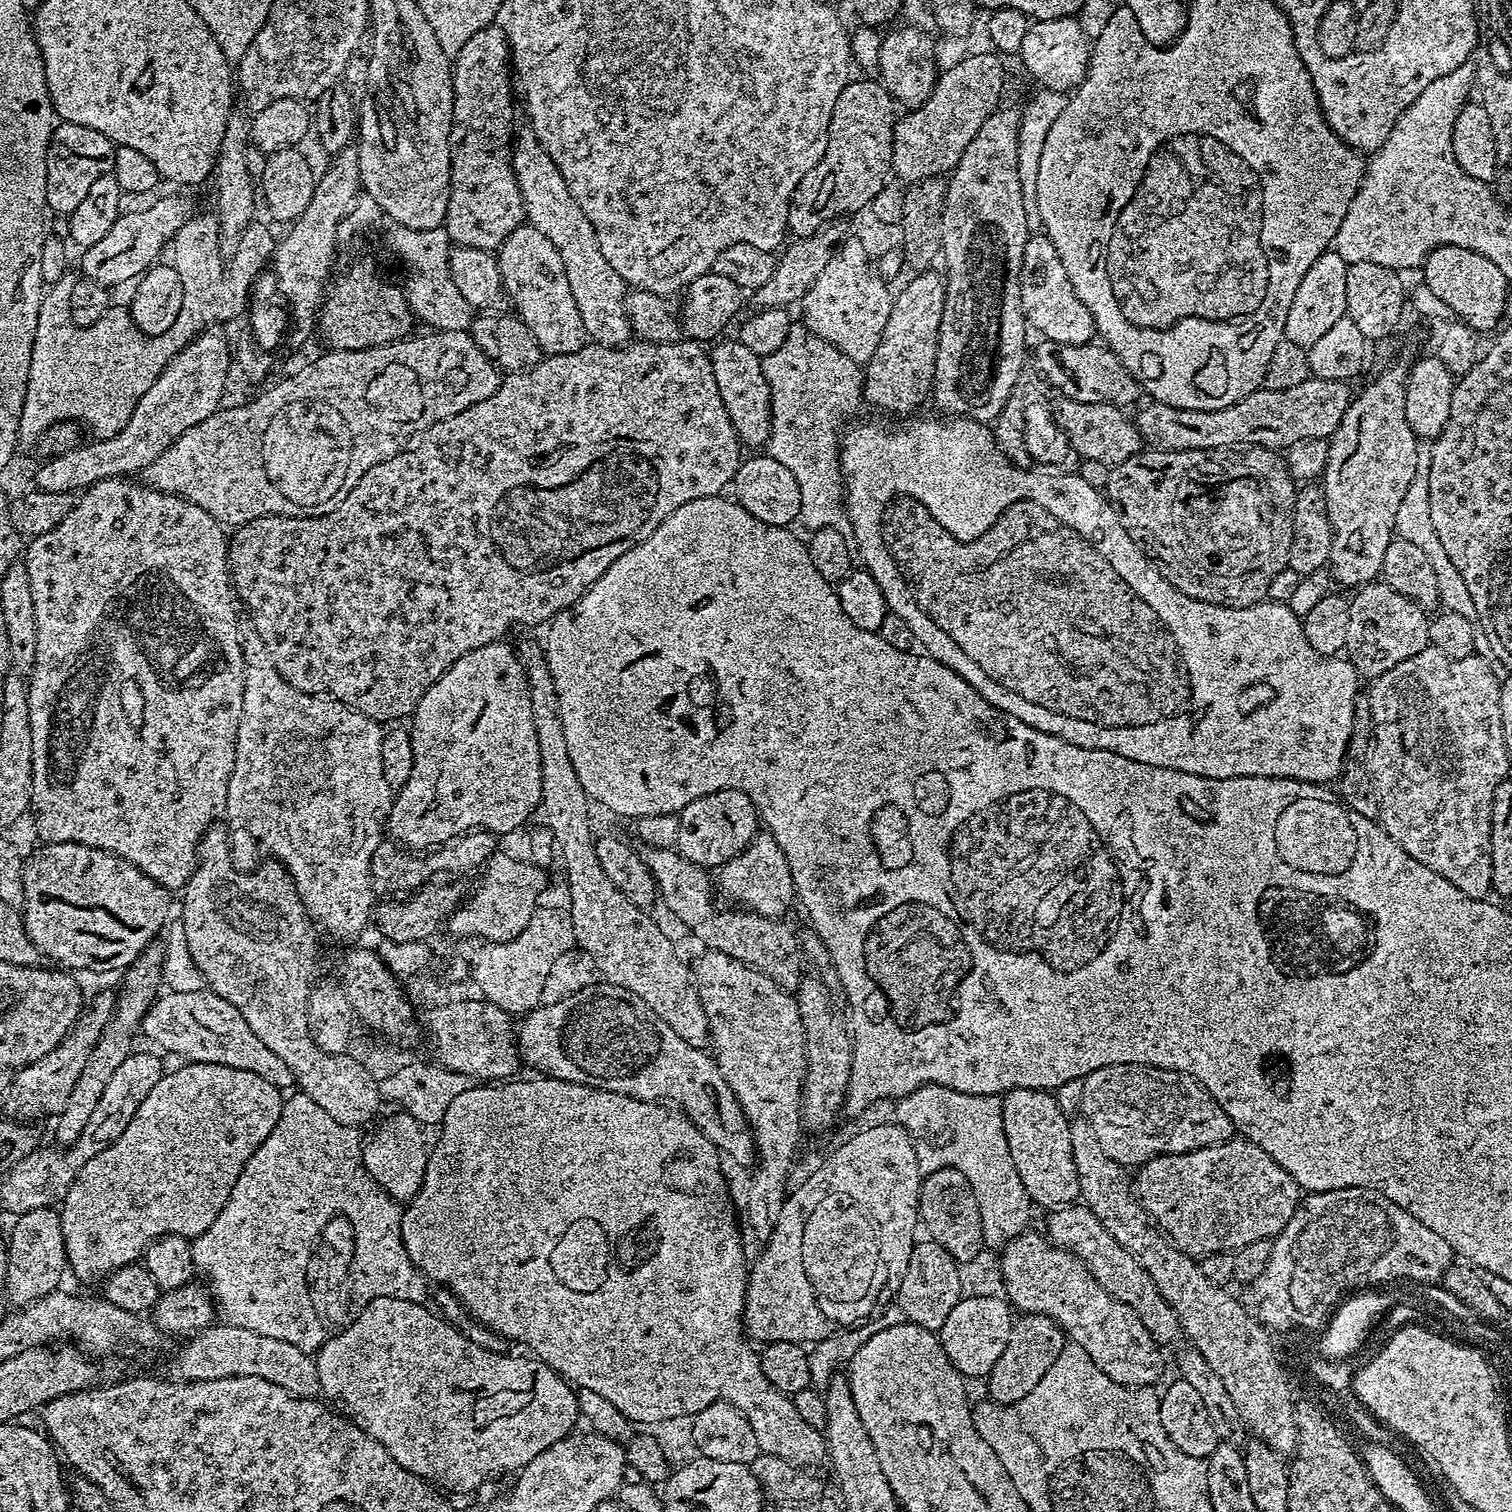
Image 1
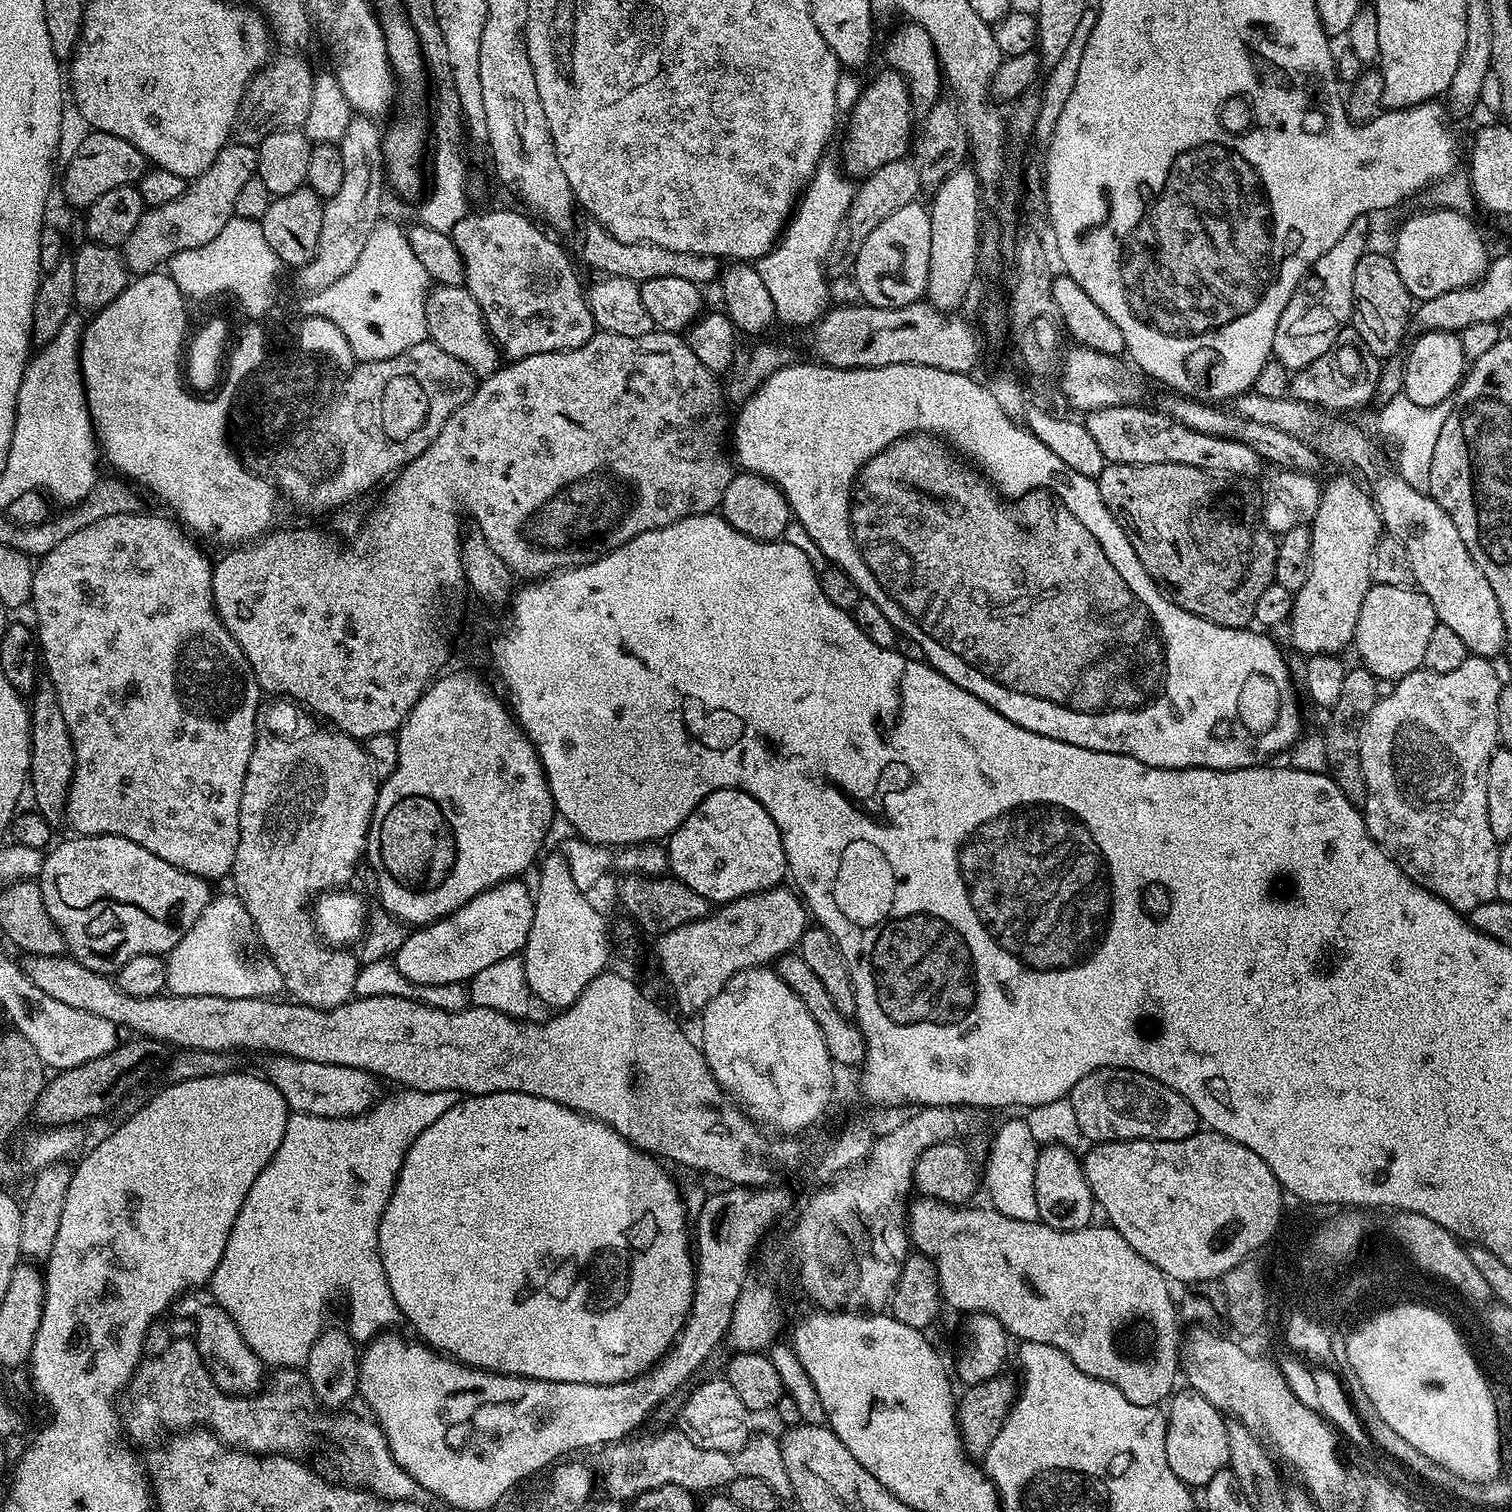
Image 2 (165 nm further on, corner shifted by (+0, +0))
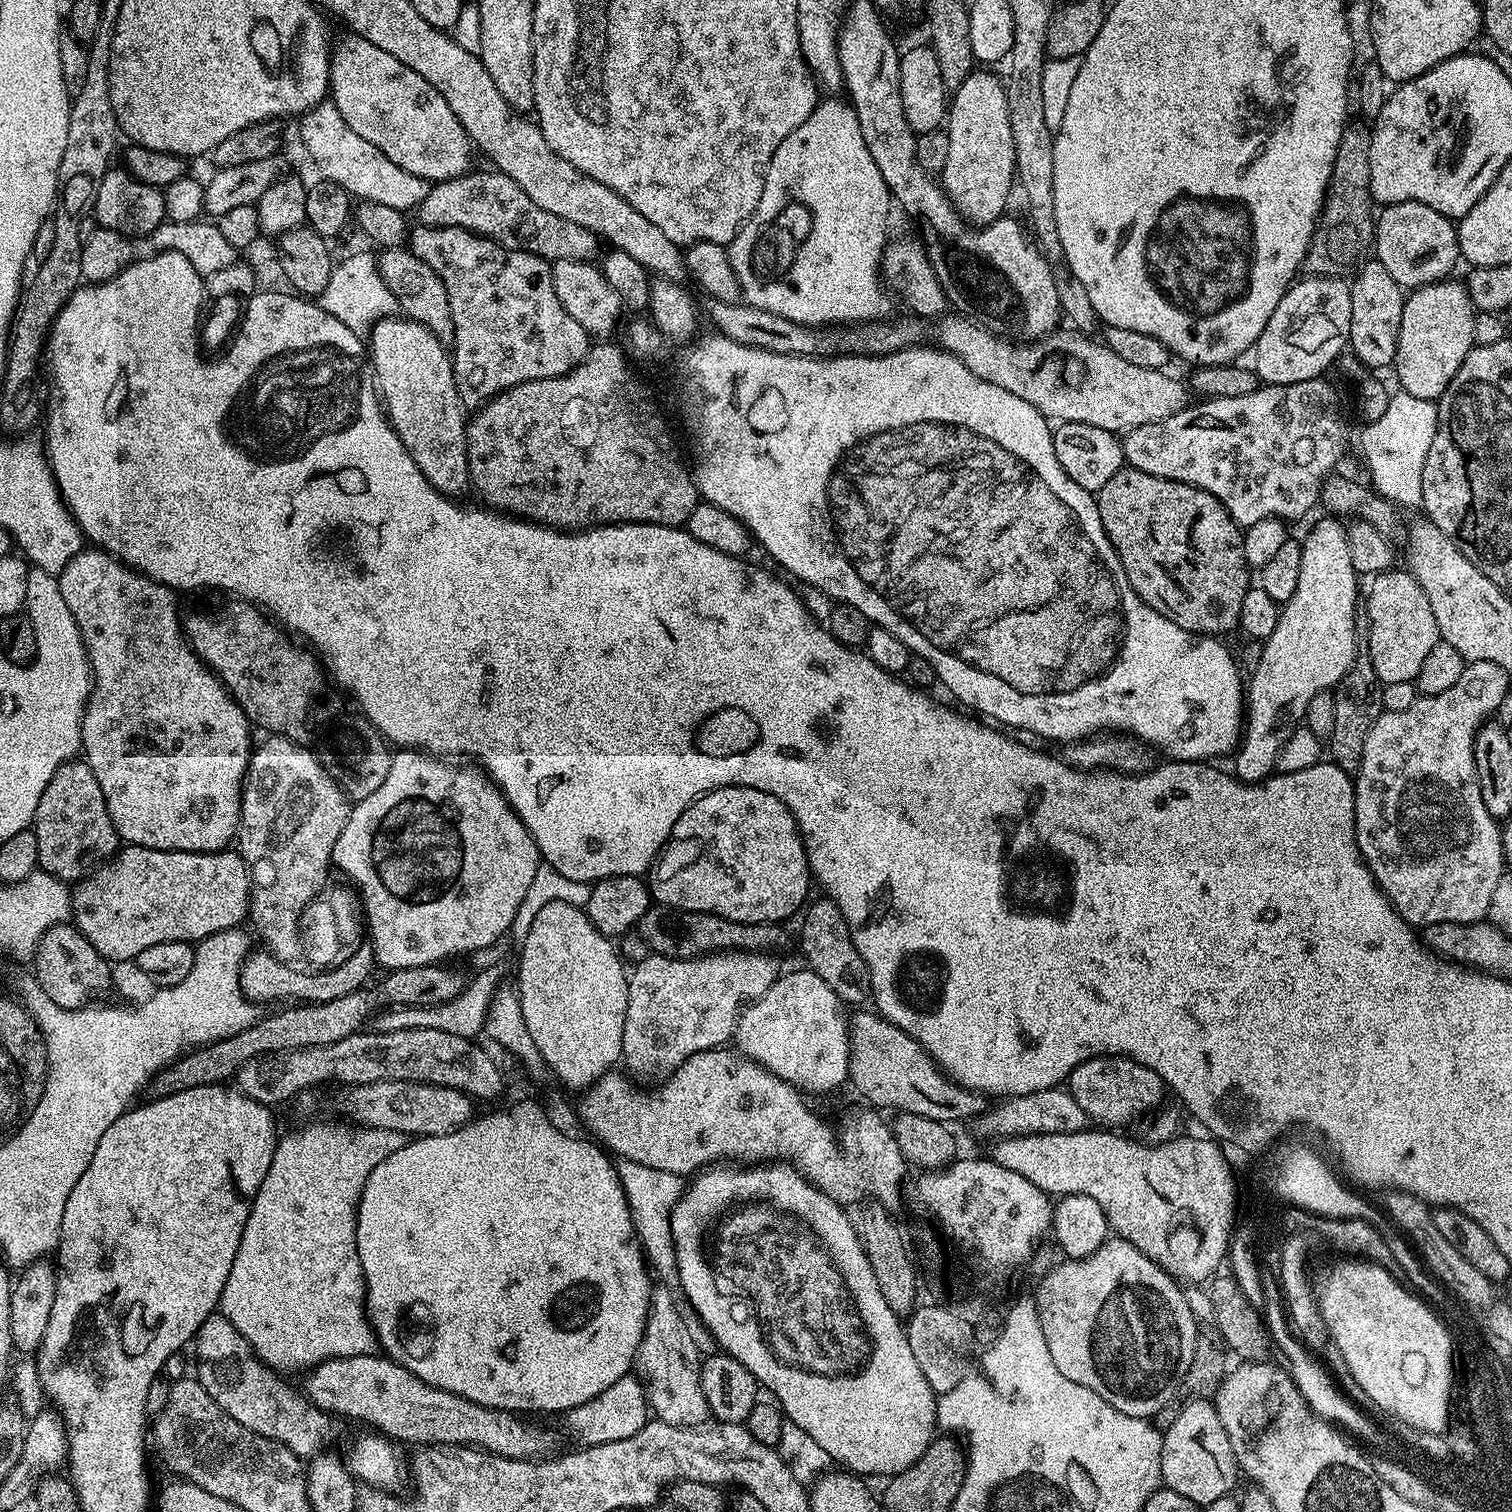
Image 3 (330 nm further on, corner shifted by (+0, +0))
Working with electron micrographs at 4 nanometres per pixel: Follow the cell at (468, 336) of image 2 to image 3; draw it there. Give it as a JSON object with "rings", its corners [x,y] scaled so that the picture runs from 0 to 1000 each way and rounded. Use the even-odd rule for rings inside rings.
{"rings":[[[267,163],[253,165],[250,169],[250,175],[253,187],[257,190],[258,194],[261,194],[261,197],[263,198],[264,206],[269,211],[275,212],[279,216],[282,216],[282,218],[287,220],[294,229],[298,228],[300,224],[300,210],[298,208],[298,197],[295,197],[295,189],[292,189],[292,184],[290,181],[287,181],[287,179],[284,179],[284,176],[282,176],[282,173],[279,173],[279,171],[276,171]]]}

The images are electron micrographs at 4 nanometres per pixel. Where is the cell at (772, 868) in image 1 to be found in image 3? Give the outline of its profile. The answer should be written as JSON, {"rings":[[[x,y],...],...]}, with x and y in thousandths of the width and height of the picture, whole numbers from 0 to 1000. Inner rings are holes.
{"rings":[[[472,630],[462,632],[459,635],[444,635],[442,632],[435,632],[429,631],[427,635],[423,636],[420,638],[421,641],[417,641],[415,646],[415,662],[414,663],[414,676],[411,681],[411,704],[414,707],[416,712],[421,712],[423,714],[434,714],[433,716],[438,716],[442,714],[444,710],[448,708],[448,705],[451,705],[451,702],[454,702],[454,700],[456,700],[462,696],[466,696],[470,693],[476,693],[481,691],[482,688],[486,686],[487,676],[489,673],[491,667],[495,663],[500,661],[504,657],[507,657],[507,655],[509,655],[509,652],[512,652],[512,649],[517,645],[517,640],[513,635],[513,632],[506,631],[505,630]]]}

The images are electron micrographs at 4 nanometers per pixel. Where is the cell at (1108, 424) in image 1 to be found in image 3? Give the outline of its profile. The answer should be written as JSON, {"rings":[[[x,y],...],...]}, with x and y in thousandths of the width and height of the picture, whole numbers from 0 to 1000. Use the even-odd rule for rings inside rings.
{"rings":[[[871,250],[858,254],[836,254],[831,259],[819,263],[796,263],[794,264],[794,267],[789,267],[769,279],[753,282],[743,286],[743,303],[745,309],[752,310],[758,313],[763,313],[766,316],[789,320],[791,323],[803,327],[803,329],[806,329],[808,332],[808,335],[812,338],[813,343],[820,347],[821,350],[829,348],[829,345],[835,345],[837,343],[854,345],[854,344],[858,343],[859,341],[864,341],[868,335],[873,333],[873,323],[876,321],[876,317],[879,313],[884,312],[884,306],[888,303],[889,298],[892,296],[892,283],[889,281],[889,275],[886,273],[886,269],[884,268],[886,265],[886,262],[884,260],[883,255],[878,252],[878,250]]]}

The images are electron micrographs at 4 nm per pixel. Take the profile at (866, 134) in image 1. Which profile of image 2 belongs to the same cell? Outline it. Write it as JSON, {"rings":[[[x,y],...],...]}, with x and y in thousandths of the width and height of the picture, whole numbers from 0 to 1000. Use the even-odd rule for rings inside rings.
{"rings":[[[584,46],[577,54],[571,56],[561,79],[561,91],[558,93],[558,103],[561,105],[560,113],[564,117],[571,118],[581,112],[586,107],[597,106],[604,95],[604,68],[601,63],[601,56],[594,47]]]}

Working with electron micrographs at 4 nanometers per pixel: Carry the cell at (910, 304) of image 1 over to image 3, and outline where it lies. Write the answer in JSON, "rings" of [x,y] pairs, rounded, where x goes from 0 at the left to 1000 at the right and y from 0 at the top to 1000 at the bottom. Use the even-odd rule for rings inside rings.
{"rings":[[[644,46],[641,49],[629,62],[626,77],[628,100],[623,114],[623,124],[635,144],[644,149],[657,148],[665,142],[664,137],[669,124],[671,127],[672,119],[665,56],[656,48],[658,47]]]}

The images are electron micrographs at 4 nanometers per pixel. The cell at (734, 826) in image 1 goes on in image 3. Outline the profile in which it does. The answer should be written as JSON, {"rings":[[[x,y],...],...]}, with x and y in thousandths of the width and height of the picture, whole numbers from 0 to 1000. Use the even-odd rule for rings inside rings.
{"rings":[[[476,521],[468,524],[466,526],[462,527],[446,544],[446,549],[434,569],[427,579],[429,589],[431,591],[432,596],[435,599],[440,601],[448,601],[452,603],[469,603],[478,607],[483,607],[485,610],[491,611],[516,611],[521,608],[524,605],[528,604],[532,600],[534,593],[534,582],[536,585],[536,577],[534,576],[534,565],[532,562],[532,554],[529,552],[529,547],[526,546],[525,538],[520,536],[520,533],[512,525],[507,525],[504,522],[498,521]]]}

